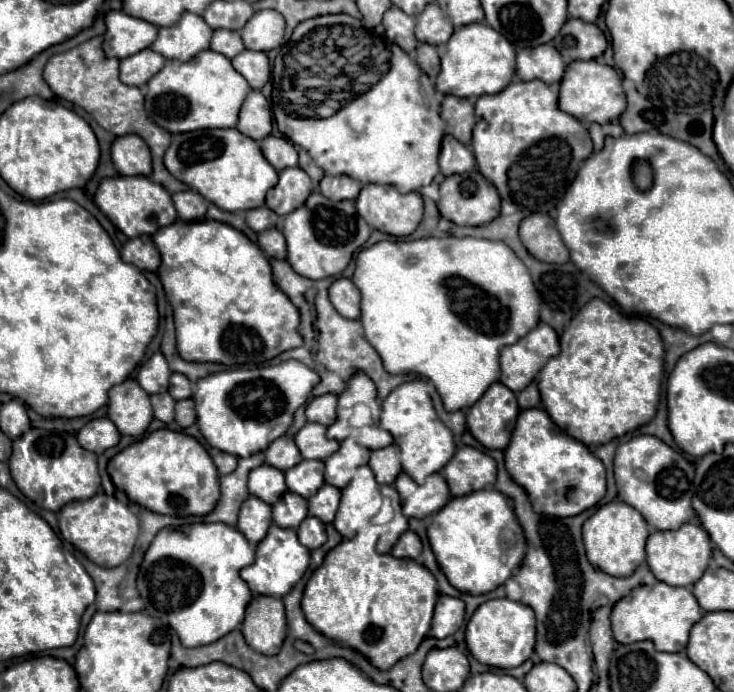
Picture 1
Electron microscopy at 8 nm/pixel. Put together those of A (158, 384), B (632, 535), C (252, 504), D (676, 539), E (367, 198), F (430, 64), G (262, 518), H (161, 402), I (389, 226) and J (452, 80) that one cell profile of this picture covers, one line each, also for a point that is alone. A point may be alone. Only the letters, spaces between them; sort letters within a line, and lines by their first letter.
A
B
C G
D
E I
F
H
J

